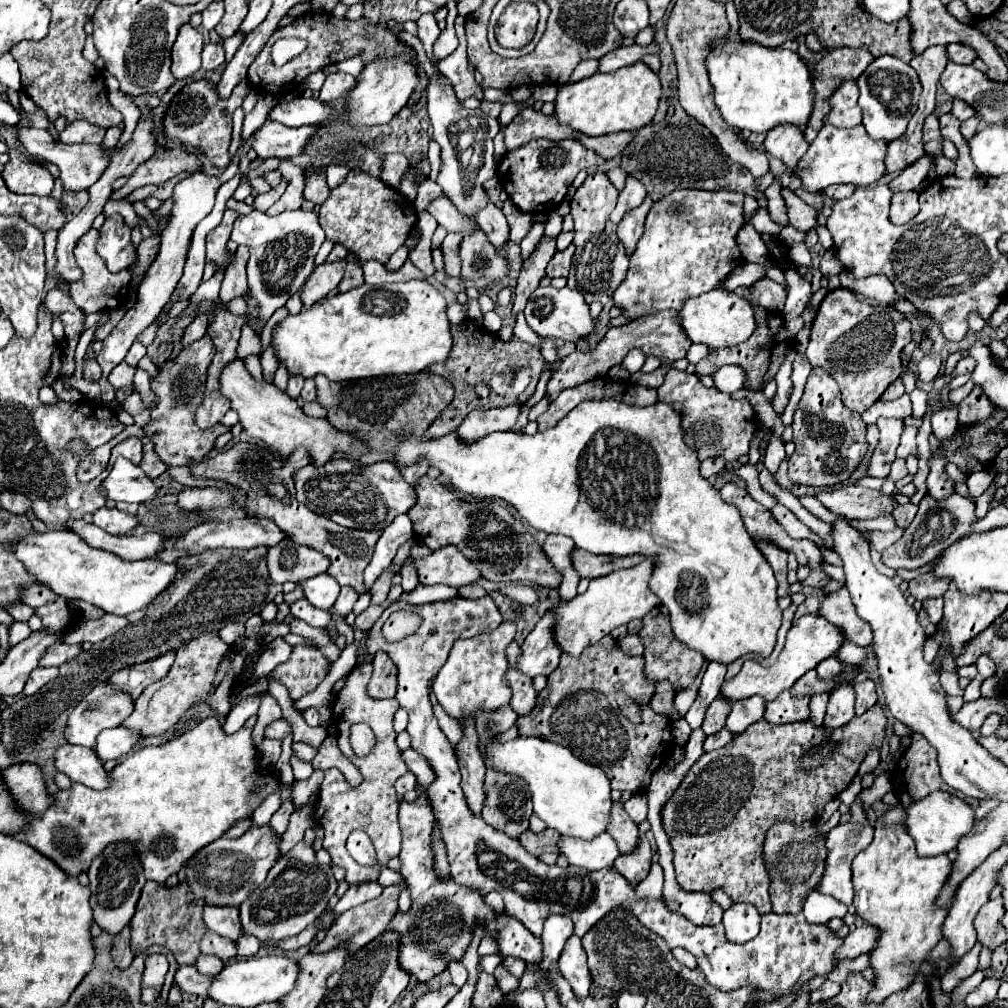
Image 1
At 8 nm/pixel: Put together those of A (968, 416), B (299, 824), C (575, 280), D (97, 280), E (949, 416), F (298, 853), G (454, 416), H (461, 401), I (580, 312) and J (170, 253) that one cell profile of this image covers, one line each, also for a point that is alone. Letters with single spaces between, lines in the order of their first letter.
A
B
C
D
E
F
G H
I
J

